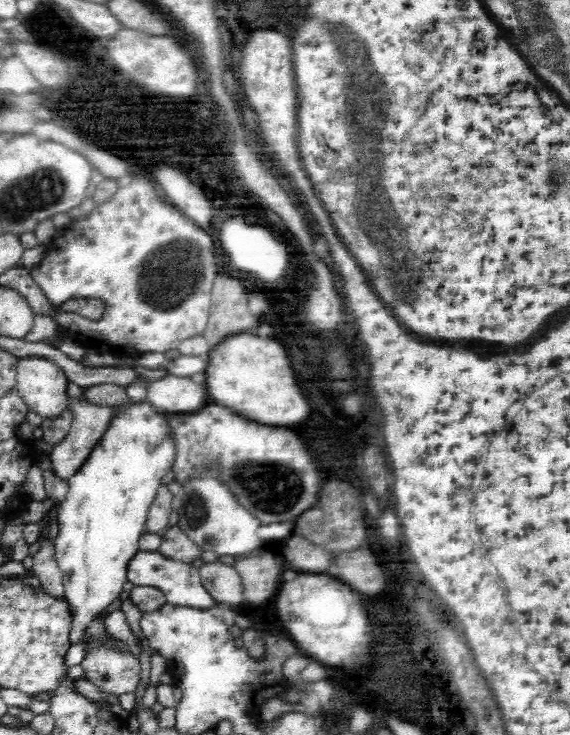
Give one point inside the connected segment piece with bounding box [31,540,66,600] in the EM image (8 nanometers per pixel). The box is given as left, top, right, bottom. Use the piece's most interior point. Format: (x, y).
(45, 568)

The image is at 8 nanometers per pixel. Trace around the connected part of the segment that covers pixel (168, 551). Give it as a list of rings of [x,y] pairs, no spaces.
[[[177,525],[170,527],[169,531],[161,536],[157,551],[169,560],[181,561],[185,564],[191,564],[202,556],[202,550]]]

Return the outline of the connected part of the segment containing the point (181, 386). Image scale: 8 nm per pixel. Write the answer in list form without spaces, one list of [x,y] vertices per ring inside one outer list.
[[[166,375],[162,380],[147,383],[146,399],[158,412],[172,415],[194,412],[206,406],[206,388],[191,377]]]

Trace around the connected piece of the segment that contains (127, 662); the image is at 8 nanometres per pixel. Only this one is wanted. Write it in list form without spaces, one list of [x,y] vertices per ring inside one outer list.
[[[117,599],[85,628],[81,637],[81,639],[88,639],[88,641],[90,641],[88,656],[80,663],[82,672],[84,672],[83,678],[90,680],[90,682],[92,682],[96,688],[100,688],[102,692],[114,694],[114,696],[120,696],[120,694],[128,692],[136,692],[136,688],[138,688],[138,684],[140,684],[140,674],[142,674],[140,661],[136,653],[121,654],[121,652],[113,650],[113,648],[109,648],[109,646],[99,646],[99,644],[93,646],[93,642],[95,641],[93,638],[106,628],[104,618],[108,617],[110,612],[118,610],[118,608],[121,608],[121,601]]]

